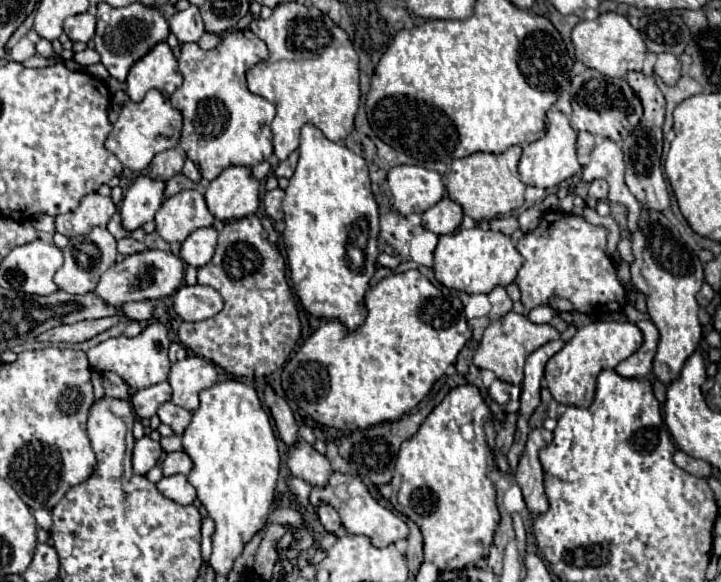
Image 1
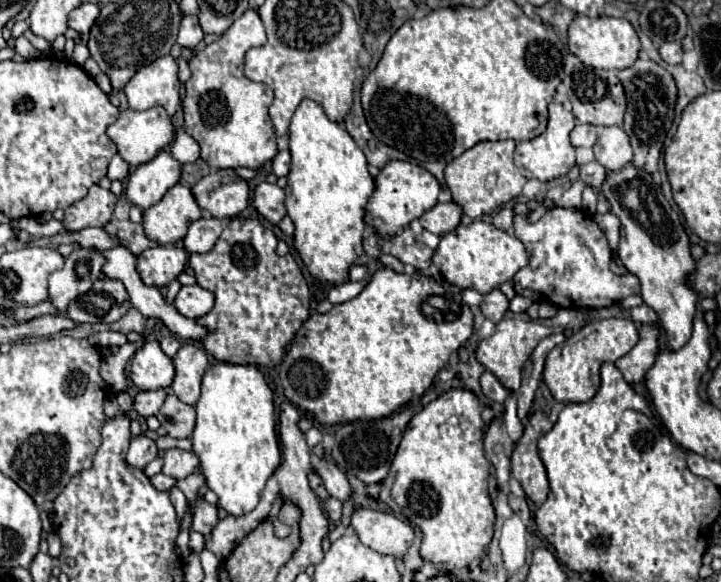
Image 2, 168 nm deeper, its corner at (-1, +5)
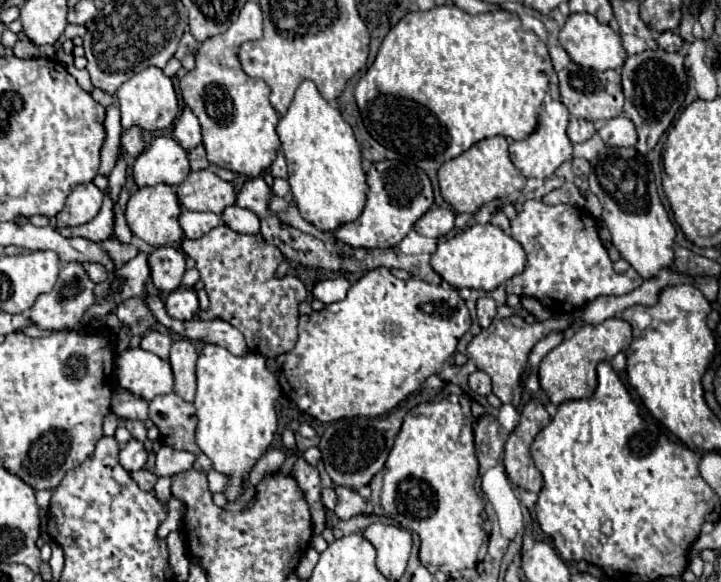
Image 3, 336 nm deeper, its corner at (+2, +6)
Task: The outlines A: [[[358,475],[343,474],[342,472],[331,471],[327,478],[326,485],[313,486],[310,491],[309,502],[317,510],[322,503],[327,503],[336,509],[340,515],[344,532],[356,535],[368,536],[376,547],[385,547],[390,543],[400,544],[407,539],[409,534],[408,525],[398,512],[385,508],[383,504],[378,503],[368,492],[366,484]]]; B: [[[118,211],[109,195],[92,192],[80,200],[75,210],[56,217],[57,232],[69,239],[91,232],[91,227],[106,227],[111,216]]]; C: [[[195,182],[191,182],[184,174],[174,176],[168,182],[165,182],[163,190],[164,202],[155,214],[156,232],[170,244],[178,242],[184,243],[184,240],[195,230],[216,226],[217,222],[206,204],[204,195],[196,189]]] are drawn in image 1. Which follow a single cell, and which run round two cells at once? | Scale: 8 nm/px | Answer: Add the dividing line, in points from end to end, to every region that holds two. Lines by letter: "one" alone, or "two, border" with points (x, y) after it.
A: one
B: one
C: two, border (195, 188), (182, 189), (164, 199)

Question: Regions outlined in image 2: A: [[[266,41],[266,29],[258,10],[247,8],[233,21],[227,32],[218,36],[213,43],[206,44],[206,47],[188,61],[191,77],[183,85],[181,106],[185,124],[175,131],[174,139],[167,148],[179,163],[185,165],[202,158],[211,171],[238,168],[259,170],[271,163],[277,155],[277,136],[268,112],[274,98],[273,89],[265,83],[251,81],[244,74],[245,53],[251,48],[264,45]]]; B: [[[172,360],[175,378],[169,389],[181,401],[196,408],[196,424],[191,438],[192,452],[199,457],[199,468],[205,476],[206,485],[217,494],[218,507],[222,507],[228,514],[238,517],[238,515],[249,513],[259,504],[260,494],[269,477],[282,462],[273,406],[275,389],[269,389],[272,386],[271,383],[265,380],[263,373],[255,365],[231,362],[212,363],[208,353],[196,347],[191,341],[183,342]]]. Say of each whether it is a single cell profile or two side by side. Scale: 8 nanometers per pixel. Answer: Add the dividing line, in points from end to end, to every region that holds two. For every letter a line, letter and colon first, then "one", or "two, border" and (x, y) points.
A: two, border (183, 128), (197, 141), (200, 157)
B: two, border (211, 362), (202, 374), (199, 395), (194, 405)

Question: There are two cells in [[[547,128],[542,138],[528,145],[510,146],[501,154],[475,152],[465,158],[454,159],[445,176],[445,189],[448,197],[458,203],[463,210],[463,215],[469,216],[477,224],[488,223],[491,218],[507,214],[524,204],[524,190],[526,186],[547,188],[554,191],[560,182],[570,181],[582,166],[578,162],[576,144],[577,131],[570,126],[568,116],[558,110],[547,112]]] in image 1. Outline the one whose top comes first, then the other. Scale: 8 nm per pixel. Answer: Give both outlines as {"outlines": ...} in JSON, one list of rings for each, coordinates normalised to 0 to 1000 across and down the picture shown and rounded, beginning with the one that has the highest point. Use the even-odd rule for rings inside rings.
{"outlines":[[[[761,189],[759,192],[759,220],[752,237],[732,249],[725,249],[724,271],[718,280],[720,308],[730,320],[743,320],[743,323],[759,323],[768,328],[777,313],[791,311],[802,297],[806,297],[807,285],[802,278],[799,247],[800,225],[791,216],[788,199],[782,199],[774,189]]],[[[723,249],[707,251],[695,265],[659,261],[645,271],[630,273],[617,302],[617,325],[621,338],[635,349],[642,369],[650,371],[662,385],[677,383],[681,375],[703,368],[727,351],[730,318],[720,308],[718,280],[724,271]]]]}

